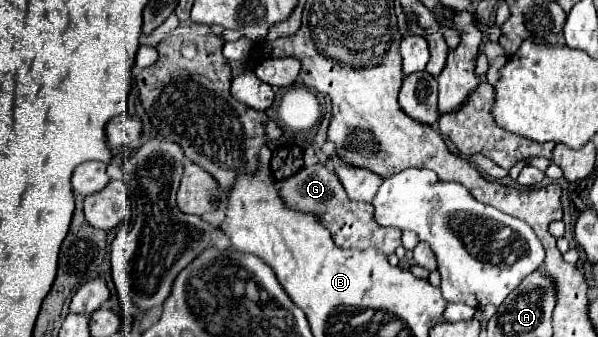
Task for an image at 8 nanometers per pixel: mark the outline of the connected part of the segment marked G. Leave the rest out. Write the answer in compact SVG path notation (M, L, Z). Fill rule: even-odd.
M313 165L313 167L303 167L289 179L279 181L279 195L283 197L287 207L293 207L295 211L301 213L315 213L321 217L323 225L331 231L335 243L341 249L381 249L385 255L391 255L399 245L401 245L401 231L399 229L383 229L373 221L371 205L369 203L359 203L347 199L347 193L343 185L339 183L337 175L333 169L325 165Z

